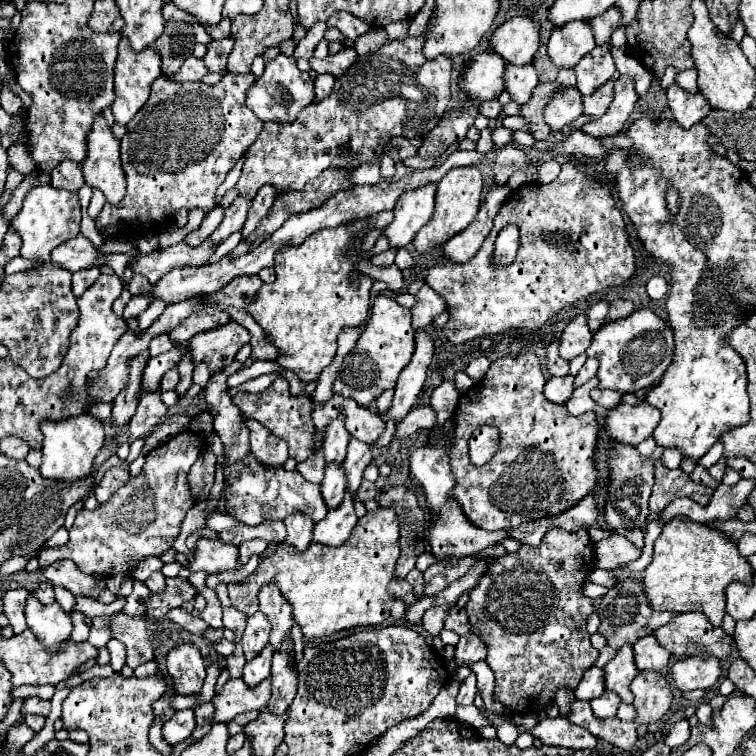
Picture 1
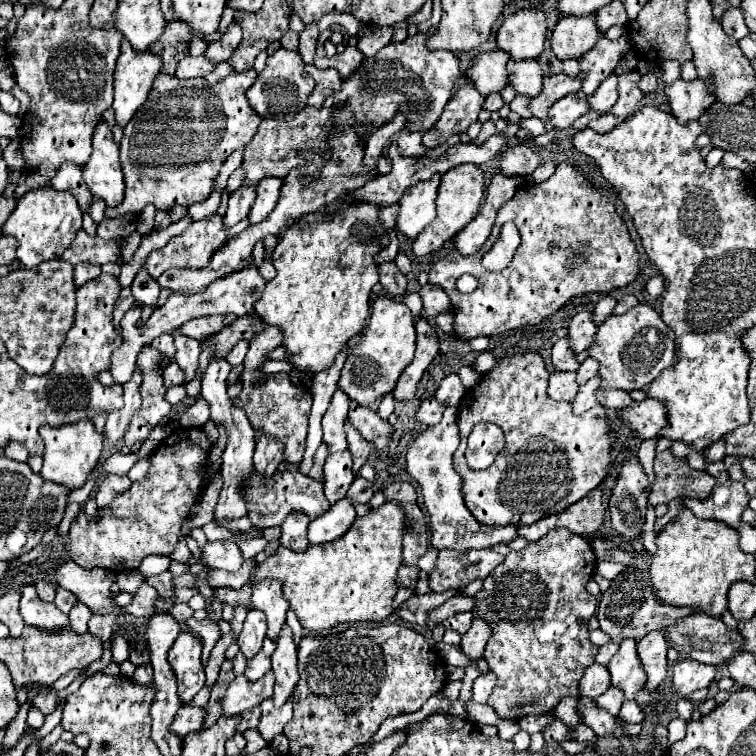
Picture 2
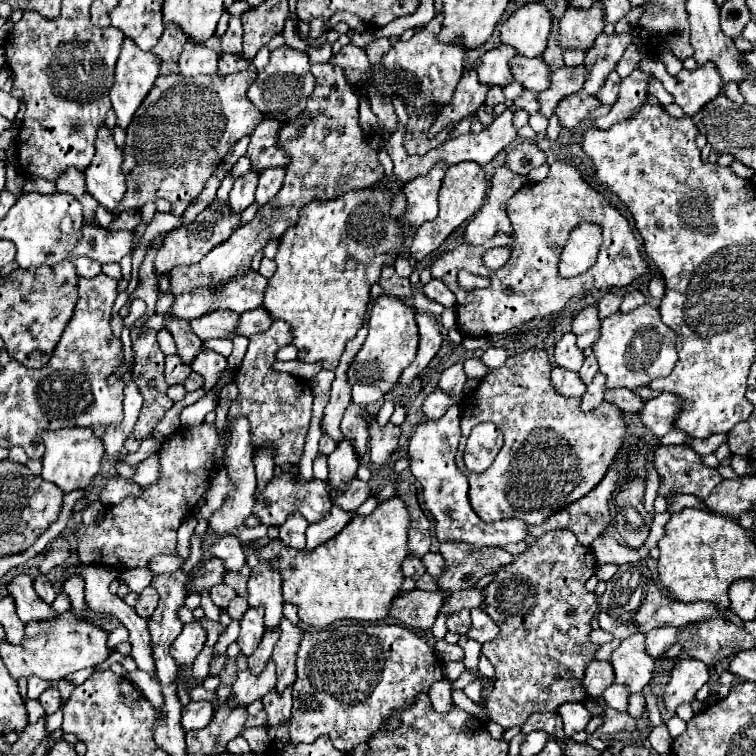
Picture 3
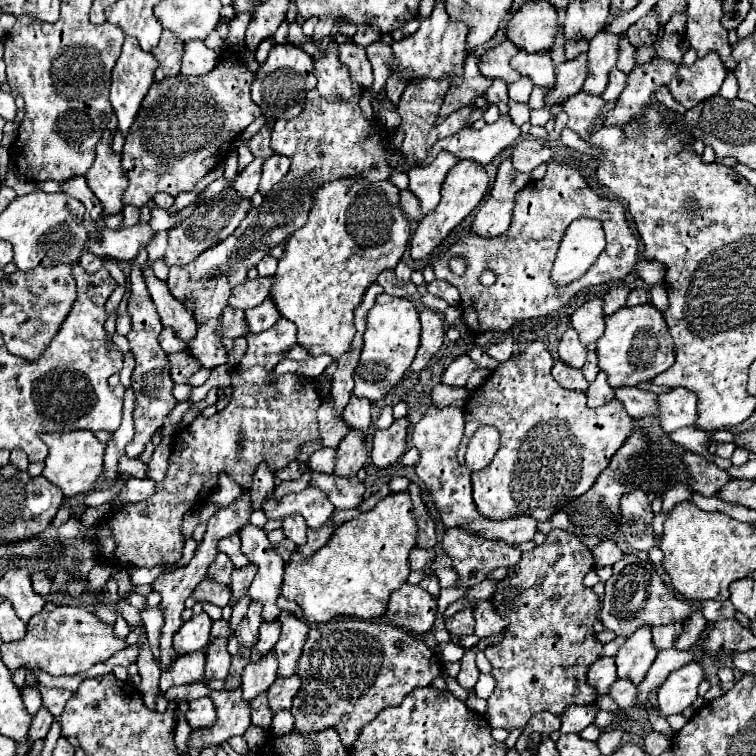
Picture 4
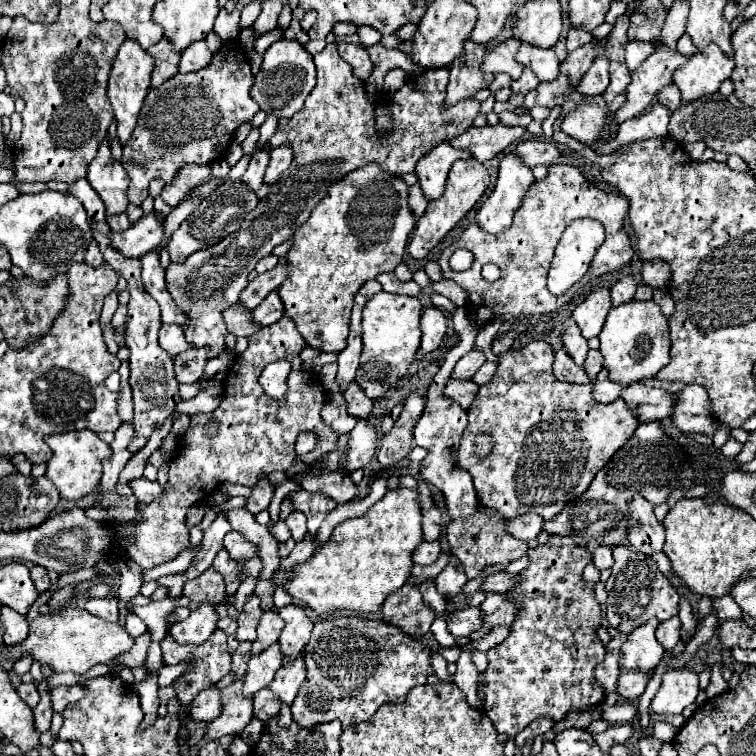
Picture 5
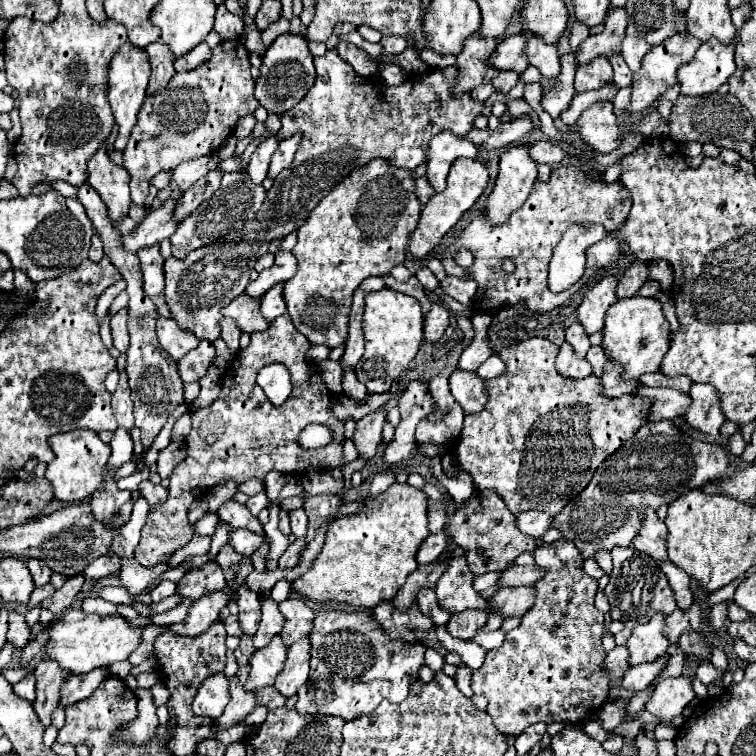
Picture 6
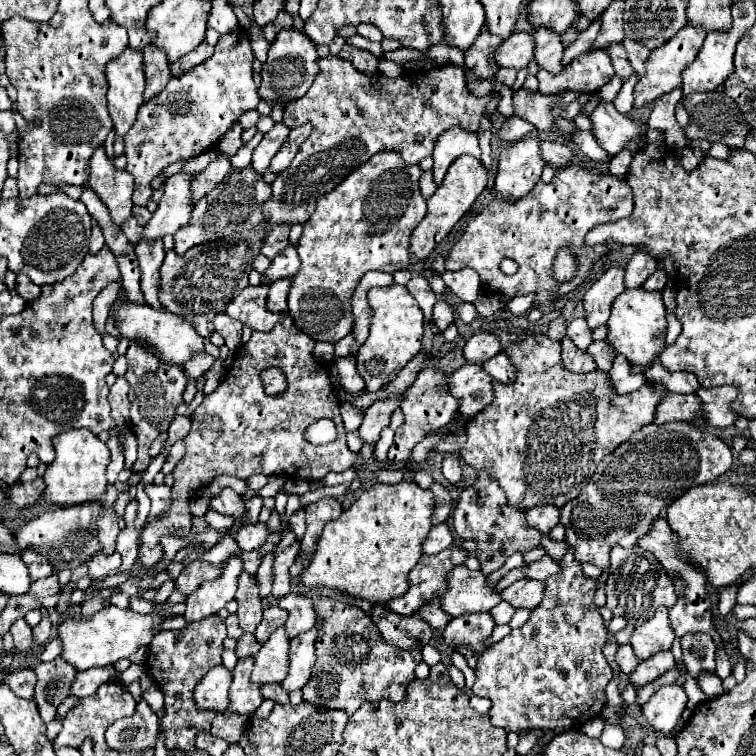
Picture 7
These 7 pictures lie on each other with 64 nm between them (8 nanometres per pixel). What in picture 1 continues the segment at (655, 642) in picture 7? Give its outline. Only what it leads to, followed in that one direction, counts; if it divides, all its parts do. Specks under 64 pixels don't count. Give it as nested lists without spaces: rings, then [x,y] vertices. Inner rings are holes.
[[[626,644],[618,650],[614,660],[604,666],[604,688],[608,692],[616,692],[624,704],[632,704],[634,696],[630,692],[630,682],[638,674],[634,664],[632,646]]]

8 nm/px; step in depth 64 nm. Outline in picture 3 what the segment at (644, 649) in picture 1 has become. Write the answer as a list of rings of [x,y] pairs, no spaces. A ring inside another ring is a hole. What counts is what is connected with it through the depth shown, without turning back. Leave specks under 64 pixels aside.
[[[654,628],[652,632],[646,634],[646,654],[650,654],[654,660],[660,660],[664,656],[664,652],[676,642],[678,636],[678,628]],[[651,682],[644,688],[644,696],[646,699],[646,710],[648,711],[648,716],[653,727],[663,724],[661,714],[657,705],[657,698],[651,691]]]

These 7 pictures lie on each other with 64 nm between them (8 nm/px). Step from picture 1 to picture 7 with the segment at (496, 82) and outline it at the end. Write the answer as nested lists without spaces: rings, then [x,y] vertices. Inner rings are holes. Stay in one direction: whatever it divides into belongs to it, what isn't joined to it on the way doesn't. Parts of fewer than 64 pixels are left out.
[[[514,32],[510,38],[502,40],[502,44],[496,48],[494,60],[502,68],[526,68],[532,60],[532,34]]]

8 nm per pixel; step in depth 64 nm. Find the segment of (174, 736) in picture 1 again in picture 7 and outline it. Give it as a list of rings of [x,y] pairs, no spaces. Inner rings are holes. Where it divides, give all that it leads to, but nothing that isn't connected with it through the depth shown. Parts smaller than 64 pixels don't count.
[[[224,666],[212,668],[200,684],[194,688],[194,702],[198,710],[214,710],[224,712],[228,706],[228,688],[232,682],[232,672]]]

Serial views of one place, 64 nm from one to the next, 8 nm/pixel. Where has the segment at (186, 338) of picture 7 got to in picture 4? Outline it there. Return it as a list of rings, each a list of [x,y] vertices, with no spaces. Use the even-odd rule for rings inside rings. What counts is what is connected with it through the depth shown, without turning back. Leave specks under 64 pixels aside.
[[[162,328],[160,336],[158,336],[158,342],[160,342],[160,346],[162,346],[164,352],[168,350],[168,354],[184,350],[184,344],[180,344],[180,340],[176,340],[176,334],[170,328]]]

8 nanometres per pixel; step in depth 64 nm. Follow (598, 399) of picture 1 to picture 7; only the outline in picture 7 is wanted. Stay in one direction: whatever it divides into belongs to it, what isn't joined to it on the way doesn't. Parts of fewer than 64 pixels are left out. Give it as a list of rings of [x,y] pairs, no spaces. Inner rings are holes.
[[[668,392],[666,398],[656,408],[654,422],[666,424],[672,420],[696,420],[698,412],[700,412],[700,400],[696,400],[696,394]]]

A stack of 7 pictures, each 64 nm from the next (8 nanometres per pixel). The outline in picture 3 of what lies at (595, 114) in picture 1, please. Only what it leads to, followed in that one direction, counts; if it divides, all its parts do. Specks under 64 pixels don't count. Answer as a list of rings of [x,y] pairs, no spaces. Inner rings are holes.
[[[612,72],[612,74],[606,78],[604,86],[598,90],[596,98],[600,100],[600,104],[612,106],[612,104],[618,100],[618,88],[620,88],[620,76],[618,76],[618,72]]]

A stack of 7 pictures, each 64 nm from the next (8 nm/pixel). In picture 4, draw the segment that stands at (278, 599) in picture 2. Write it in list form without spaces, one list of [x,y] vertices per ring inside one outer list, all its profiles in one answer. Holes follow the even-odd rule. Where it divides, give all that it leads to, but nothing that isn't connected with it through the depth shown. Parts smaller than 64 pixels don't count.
[[[246,524],[240,532],[242,550],[250,564],[258,568],[248,594],[252,602],[260,602],[264,606],[262,618],[266,622],[278,620],[280,608],[276,606],[276,600],[280,596],[282,586],[282,574],[284,574],[284,560],[270,548],[270,540],[266,538],[266,532],[262,528]]]

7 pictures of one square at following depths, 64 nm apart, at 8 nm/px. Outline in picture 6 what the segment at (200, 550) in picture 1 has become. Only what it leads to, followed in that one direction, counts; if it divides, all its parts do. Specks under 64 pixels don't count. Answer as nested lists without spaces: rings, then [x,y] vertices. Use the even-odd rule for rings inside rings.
[[[232,530],[228,536],[228,544],[242,556],[254,554],[262,542],[264,540],[260,540],[260,536],[252,536],[252,532],[244,532],[244,530]]]

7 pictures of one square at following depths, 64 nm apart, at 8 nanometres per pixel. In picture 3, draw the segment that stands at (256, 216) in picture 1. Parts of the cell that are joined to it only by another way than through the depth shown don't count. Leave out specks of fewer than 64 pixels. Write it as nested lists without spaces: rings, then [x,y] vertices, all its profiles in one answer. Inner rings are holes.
[[[268,168],[268,172],[260,174],[258,190],[256,190],[256,206],[258,208],[270,204],[276,198],[278,190],[282,188],[284,174],[286,174],[286,168]]]

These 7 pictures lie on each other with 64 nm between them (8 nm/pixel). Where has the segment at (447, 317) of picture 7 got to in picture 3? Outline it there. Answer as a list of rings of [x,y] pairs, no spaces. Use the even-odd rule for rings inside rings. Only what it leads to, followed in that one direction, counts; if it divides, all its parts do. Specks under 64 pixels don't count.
[[[418,314],[416,324],[420,330],[420,342],[418,342],[418,354],[416,360],[402,372],[400,376],[400,386],[408,388],[412,380],[430,364],[430,360],[436,356],[442,344],[442,334],[440,334],[440,324],[436,322],[434,316],[430,314]]]

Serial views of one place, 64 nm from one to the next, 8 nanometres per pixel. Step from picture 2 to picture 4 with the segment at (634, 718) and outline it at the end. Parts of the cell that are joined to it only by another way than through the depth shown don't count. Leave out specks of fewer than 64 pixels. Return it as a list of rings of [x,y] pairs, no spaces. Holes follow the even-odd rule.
[[[693,647],[685,651],[679,651],[675,648],[660,651],[646,678],[639,685],[638,694],[640,696],[636,698],[636,708],[644,708],[648,702],[648,694],[659,688],[670,672],[693,661],[694,653]]]

